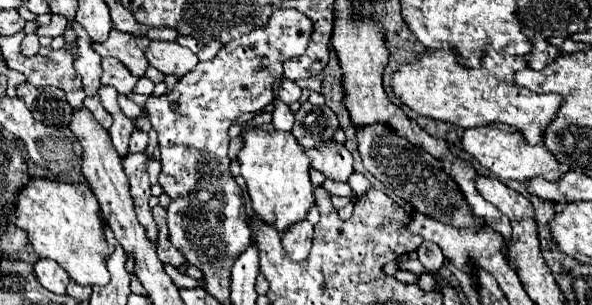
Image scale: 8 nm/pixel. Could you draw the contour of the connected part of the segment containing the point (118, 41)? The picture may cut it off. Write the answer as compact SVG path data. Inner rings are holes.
M111 28L107 42L91 42L91 48L99 56L113 56L121 60L135 76L141 78L149 66L143 54L147 44L149 44L149 38L135 38L133 34L123 34L121 30Z

